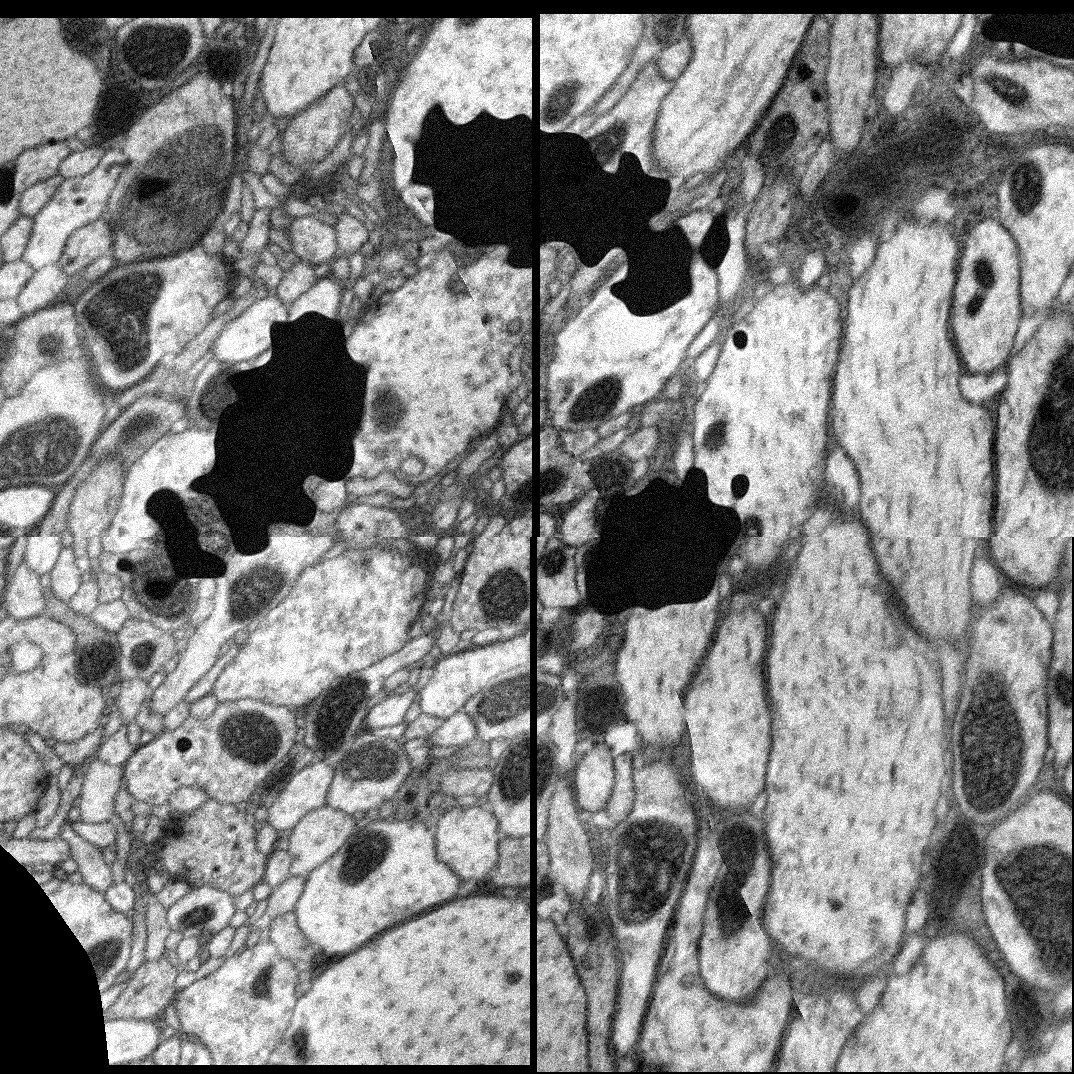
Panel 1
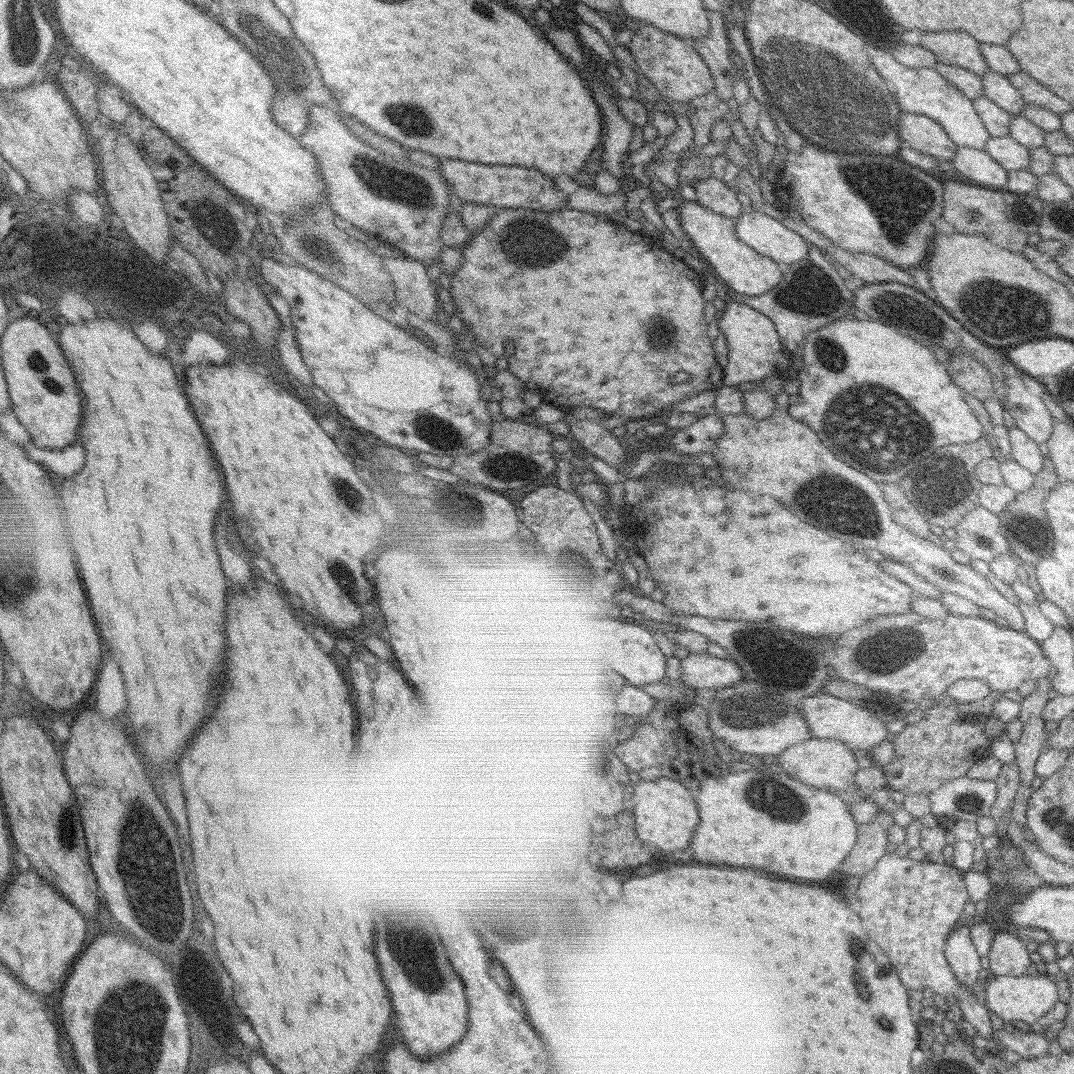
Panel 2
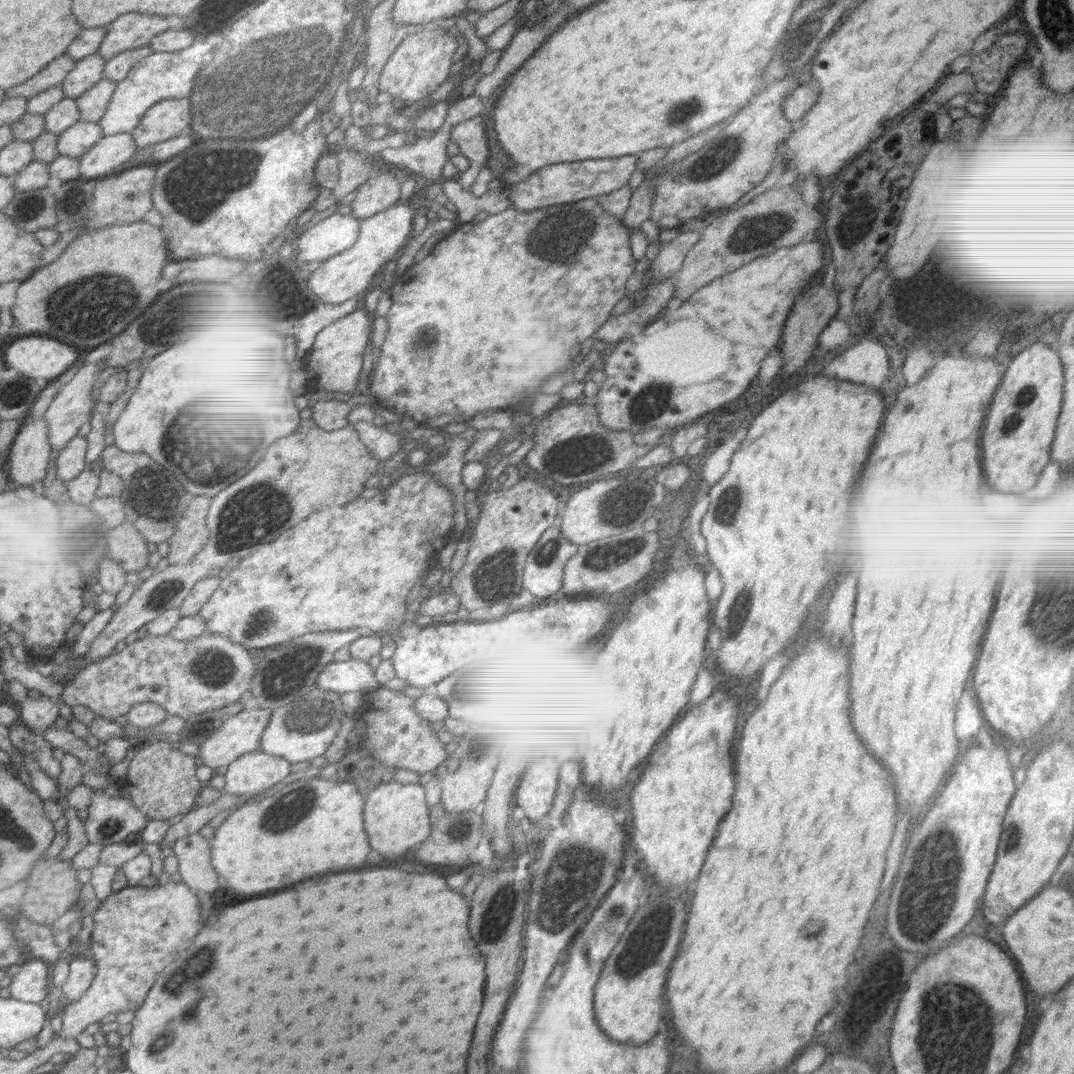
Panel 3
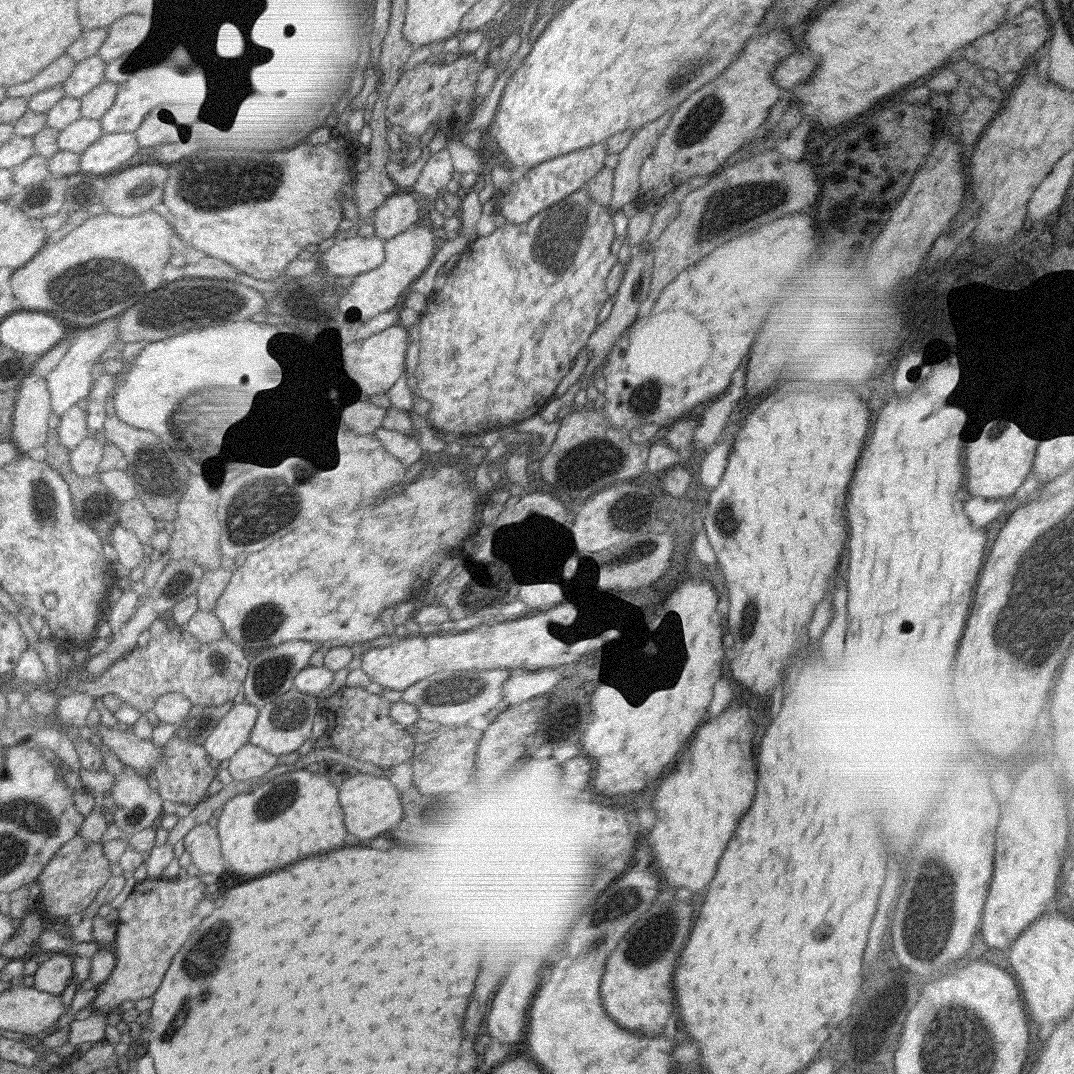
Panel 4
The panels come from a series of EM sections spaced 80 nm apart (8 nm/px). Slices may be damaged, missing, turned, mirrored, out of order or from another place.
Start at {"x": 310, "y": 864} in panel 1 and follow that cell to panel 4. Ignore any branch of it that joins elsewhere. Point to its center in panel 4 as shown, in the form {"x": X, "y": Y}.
{"x": 251, "y": 762}

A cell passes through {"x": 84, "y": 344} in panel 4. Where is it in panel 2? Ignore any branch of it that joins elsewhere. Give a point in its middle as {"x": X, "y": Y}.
{"x": 1034, "y": 420}

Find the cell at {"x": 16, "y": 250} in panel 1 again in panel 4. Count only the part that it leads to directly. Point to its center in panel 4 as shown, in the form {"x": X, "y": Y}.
{"x": 102, "y": 98}

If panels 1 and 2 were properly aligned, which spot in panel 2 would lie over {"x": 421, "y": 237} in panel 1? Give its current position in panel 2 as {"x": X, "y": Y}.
{"x": 589, "y": 190}

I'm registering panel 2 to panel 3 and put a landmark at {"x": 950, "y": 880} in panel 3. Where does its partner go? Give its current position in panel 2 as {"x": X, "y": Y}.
{"x": 134, "y": 882}

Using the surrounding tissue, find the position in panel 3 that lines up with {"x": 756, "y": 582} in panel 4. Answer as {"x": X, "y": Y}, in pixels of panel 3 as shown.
{"x": 748, "y": 584}

